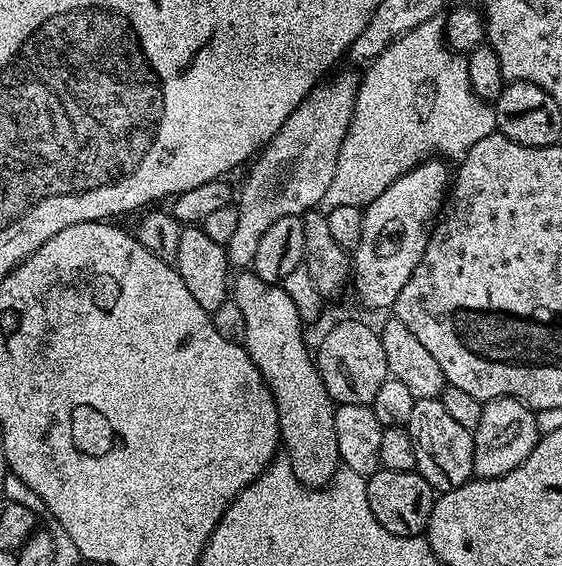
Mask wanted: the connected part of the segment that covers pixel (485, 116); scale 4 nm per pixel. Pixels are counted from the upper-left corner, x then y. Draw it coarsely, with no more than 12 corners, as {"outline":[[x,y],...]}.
{"outline":[[440,16],[368,62],[319,206],[497,128]]}

